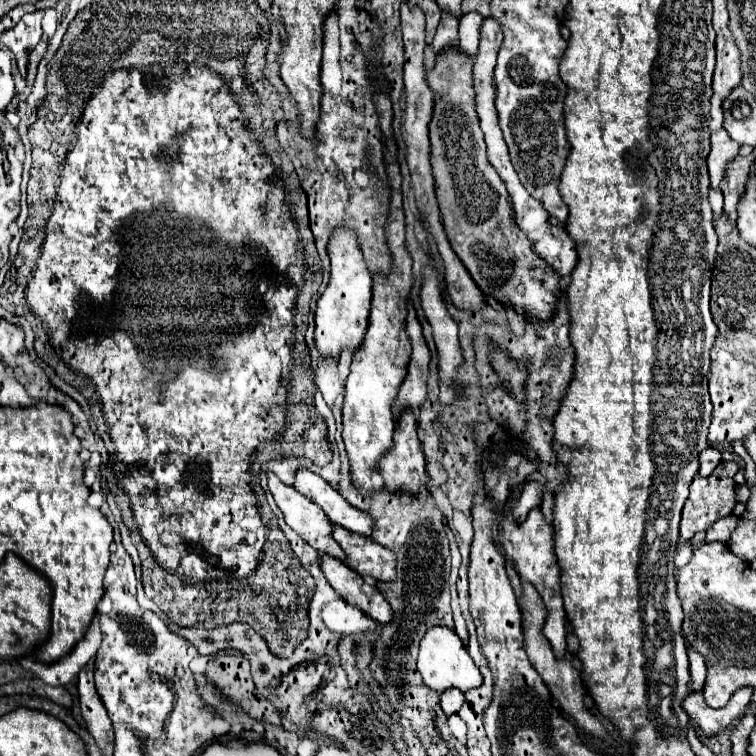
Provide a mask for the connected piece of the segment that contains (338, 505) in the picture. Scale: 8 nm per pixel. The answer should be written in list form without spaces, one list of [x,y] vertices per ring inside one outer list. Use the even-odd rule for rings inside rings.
[[[301,466],[295,472],[293,486],[297,488],[297,492],[301,492],[303,496],[319,504],[333,524],[349,528],[351,532],[357,532],[357,534],[365,534],[365,536],[371,534],[371,518],[363,516],[363,512],[347,504],[343,496],[337,490],[333,490],[331,484],[327,484],[319,474]]]

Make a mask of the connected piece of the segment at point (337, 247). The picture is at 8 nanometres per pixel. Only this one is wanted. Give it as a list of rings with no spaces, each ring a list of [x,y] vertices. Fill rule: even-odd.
[[[335,232],[327,244],[327,252],[331,258],[331,276],[315,310],[315,346],[327,360],[337,360],[345,348],[355,352],[367,332],[371,308],[371,272],[367,272],[351,232]]]

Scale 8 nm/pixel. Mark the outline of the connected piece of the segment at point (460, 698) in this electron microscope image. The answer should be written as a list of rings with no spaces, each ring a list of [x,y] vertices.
[[[451,688],[451,690],[445,690],[445,692],[441,694],[441,708],[443,708],[443,712],[445,712],[447,716],[459,712],[459,708],[463,706],[463,702],[465,702],[465,696],[463,696],[461,690]]]

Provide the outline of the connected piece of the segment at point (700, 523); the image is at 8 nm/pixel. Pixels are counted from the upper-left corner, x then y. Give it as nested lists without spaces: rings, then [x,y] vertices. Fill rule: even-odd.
[[[721,462],[709,478],[697,476],[691,482],[691,494],[683,506],[683,518],[681,518],[681,538],[683,540],[691,540],[693,534],[697,534],[697,532],[707,532],[707,528],[711,524],[715,524],[719,518],[725,518],[733,512],[733,508],[737,504],[737,500],[735,500],[737,470],[739,470],[737,462]]]

